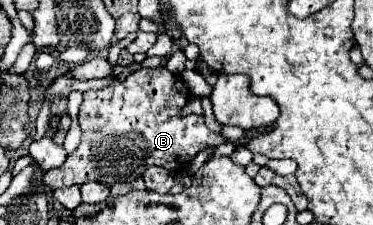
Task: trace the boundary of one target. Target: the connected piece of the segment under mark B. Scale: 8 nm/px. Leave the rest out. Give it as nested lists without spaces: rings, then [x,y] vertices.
[[[165,66],[161,68],[143,68],[133,74],[129,74],[125,80],[113,80],[113,84],[101,88],[101,90],[87,90],[83,94],[83,104],[79,108],[79,126],[83,130],[81,144],[77,146],[75,152],[69,154],[67,162],[61,168],[49,170],[43,176],[45,186],[51,190],[63,188],[63,186],[81,186],[85,182],[103,182],[103,184],[115,184],[115,182],[133,182],[143,176],[143,172],[149,166],[161,166],[167,170],[185,170],[191,160],[205,148],[209,146],[221,146],[229,142],[223,134],[215,134],[205,126],[203,116],[197,114],[187,114],[183,116],[181,110],[189,102],[189,88],[181,80],[181,76],[171,74]]]

